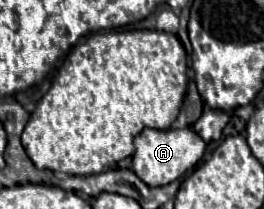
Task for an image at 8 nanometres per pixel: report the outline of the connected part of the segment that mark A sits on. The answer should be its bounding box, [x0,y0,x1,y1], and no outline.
[132,127,206,187]

